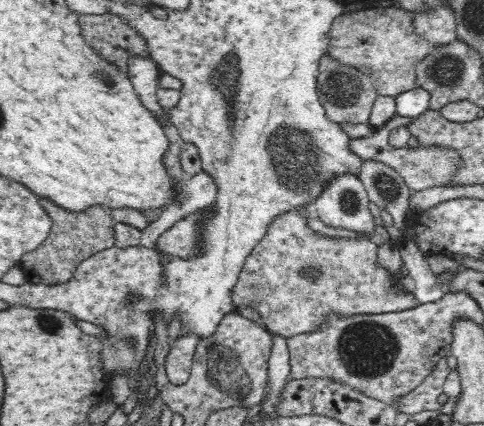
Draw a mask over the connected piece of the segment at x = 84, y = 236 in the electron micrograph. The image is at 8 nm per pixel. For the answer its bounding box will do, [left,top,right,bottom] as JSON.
[19,197,114,285]

